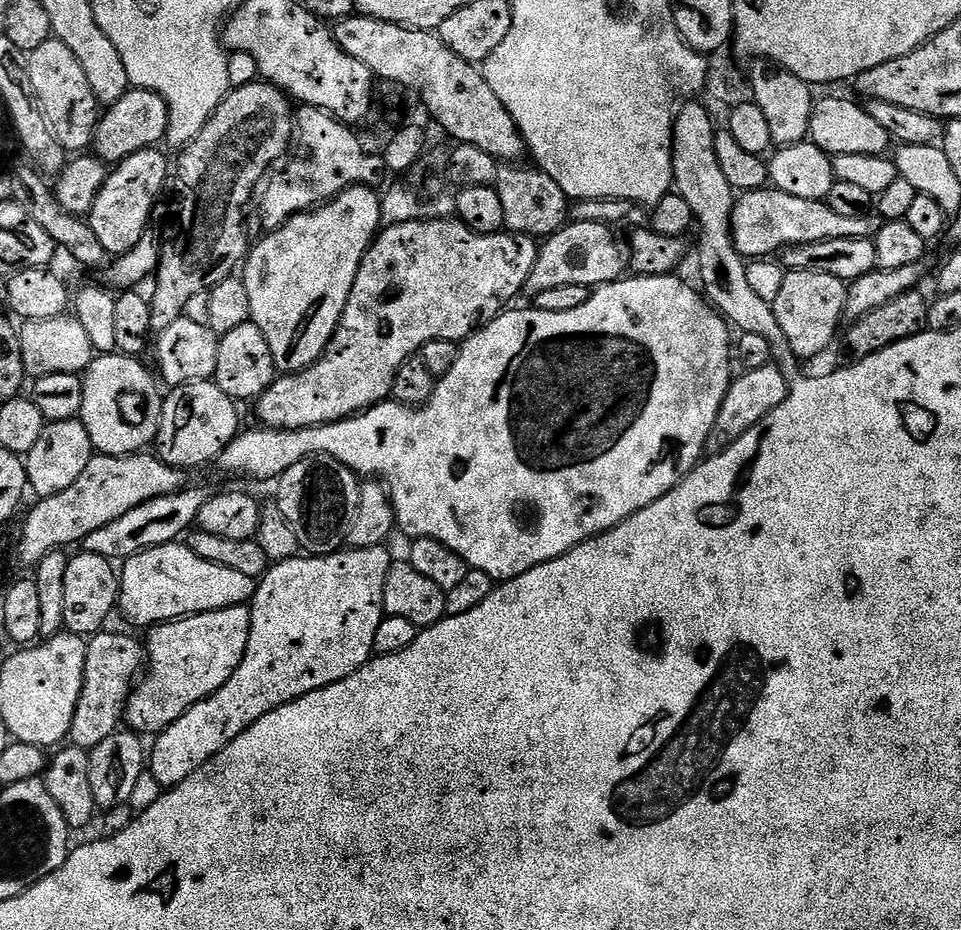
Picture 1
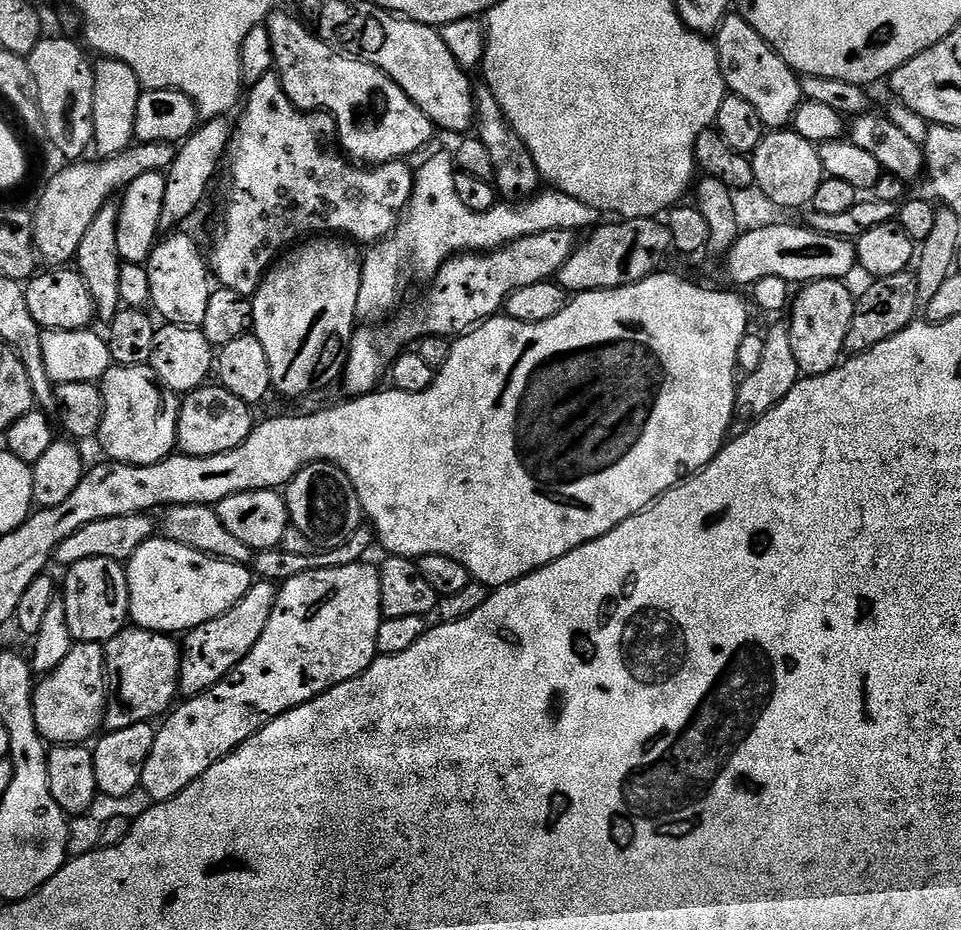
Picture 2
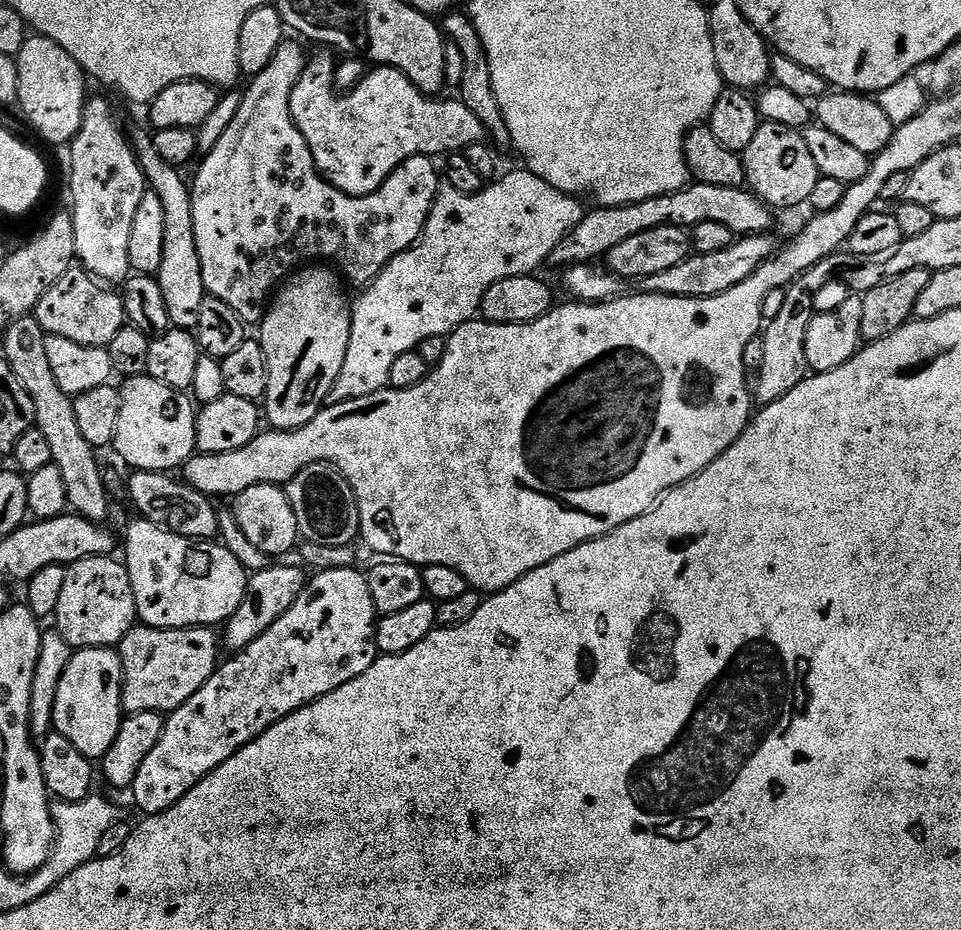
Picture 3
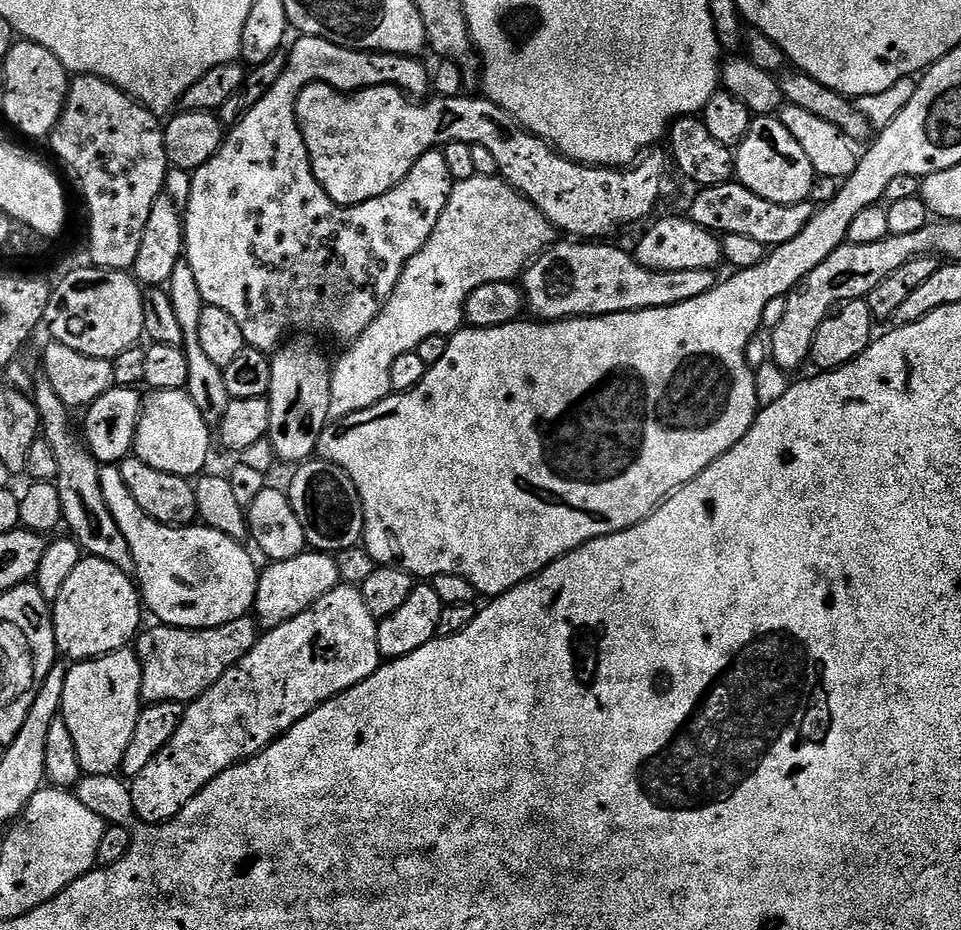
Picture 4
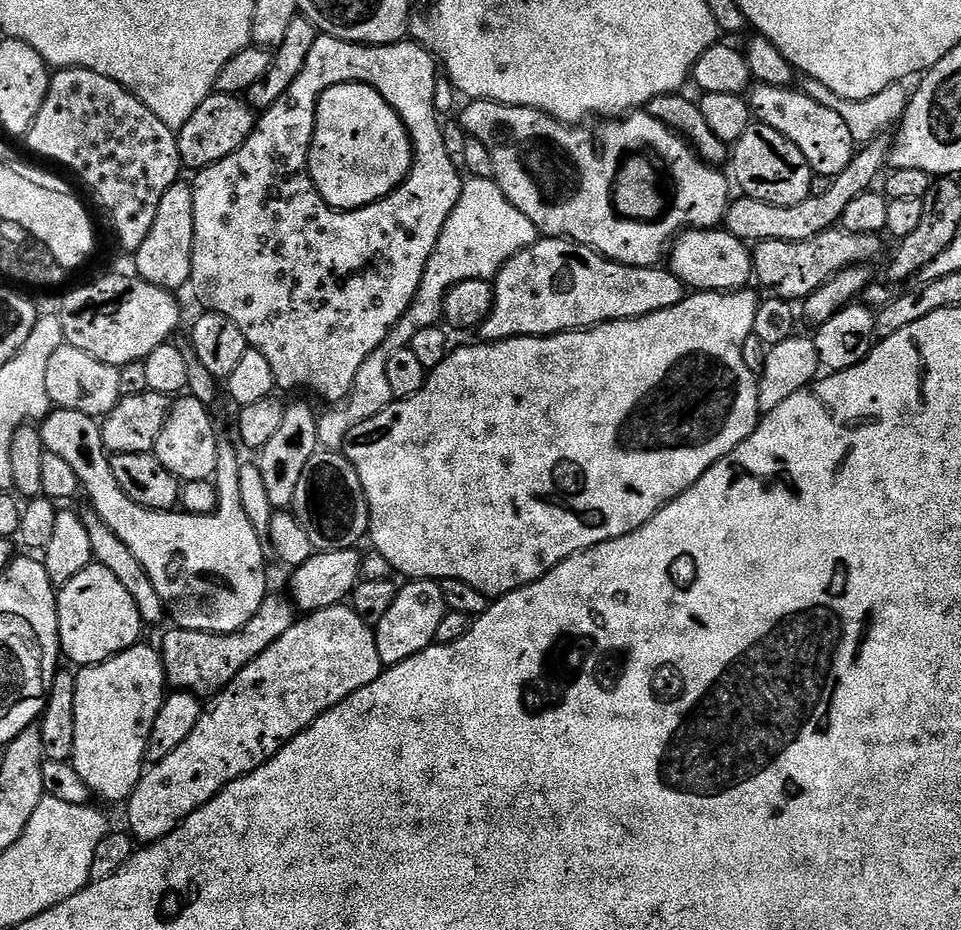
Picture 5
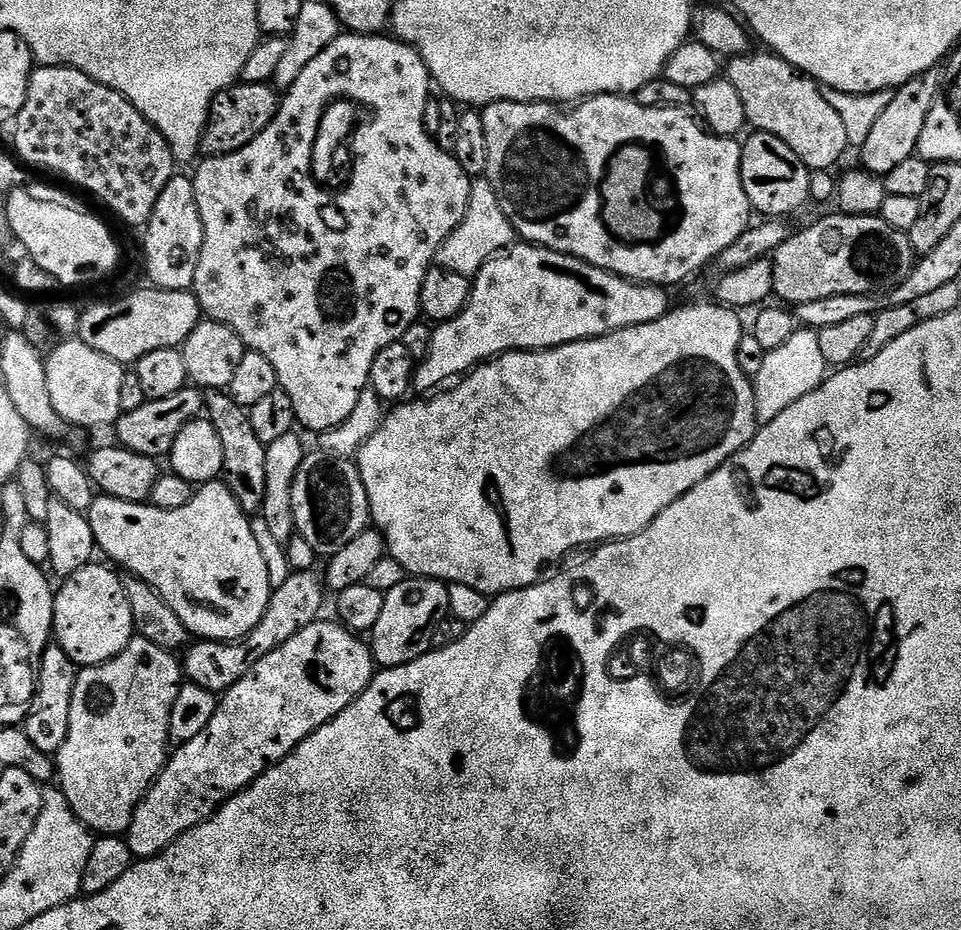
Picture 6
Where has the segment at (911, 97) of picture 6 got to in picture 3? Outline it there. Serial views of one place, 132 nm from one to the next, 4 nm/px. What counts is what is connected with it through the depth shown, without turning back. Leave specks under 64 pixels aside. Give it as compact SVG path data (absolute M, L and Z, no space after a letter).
M695 182L674 194L662 194L658 198L646 198L646 202L623 204L622 206L596 206L585 211L582 222L558 246L554 246L551 263L557 264L560 270L573 264L590 264L607 257L614 246L642 234L642 230L654 230L658 226L678 226L690 230L698 222L719 222L721 226L730 226L737 237L768 234L772 229L773 209L765 204L755 192L747 187L731 188L730 186L706 186Z

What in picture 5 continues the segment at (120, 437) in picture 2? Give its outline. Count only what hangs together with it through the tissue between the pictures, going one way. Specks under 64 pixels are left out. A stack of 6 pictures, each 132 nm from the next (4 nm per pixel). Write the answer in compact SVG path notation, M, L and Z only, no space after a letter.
M189 394L181 395L169 407L166 426L162 426L162 434L158 434L154 454L158 462L162 462L162 466L166 466L166 470L170 470L170 474L174 474L181 482L212 480L216 475L218 433L208 412L211 412L209 405L203 404L198 398Z

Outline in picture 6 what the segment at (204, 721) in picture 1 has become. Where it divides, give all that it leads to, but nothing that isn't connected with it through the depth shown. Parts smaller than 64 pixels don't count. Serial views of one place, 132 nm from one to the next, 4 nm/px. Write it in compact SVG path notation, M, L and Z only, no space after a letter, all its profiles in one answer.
M335 619L315 620L306 630L298 630L282 646L278 646L262 662L254 665L234 686L219 697L214 718L198 738L179 745L169 755L152 789L138 802L126 839L133 857L145 860L166 850L186 830L198 826L213 816L221 804L234 793L253 784L267 768L289 756L314 730L333 720L350 702L357 700L366 690L374 675L372 649L364 644L357 633Z

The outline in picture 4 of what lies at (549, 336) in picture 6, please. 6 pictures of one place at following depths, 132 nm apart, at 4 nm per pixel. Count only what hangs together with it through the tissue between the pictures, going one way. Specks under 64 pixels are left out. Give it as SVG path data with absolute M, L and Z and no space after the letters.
M612 242L560 243L545 248L522 276L527 307L533 312L533 317L544 322L678 306L682 302L690 302L690 298L702 298L702 294L718 283L717 273L711 268L646 270L631 251L623 252L608 244Z

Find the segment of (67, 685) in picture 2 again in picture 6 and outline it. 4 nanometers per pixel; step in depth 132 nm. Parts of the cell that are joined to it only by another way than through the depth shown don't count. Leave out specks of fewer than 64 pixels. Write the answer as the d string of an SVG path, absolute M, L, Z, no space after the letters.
M133 638L113 660L94 668L80 668L76 674L74 698L70 702L70 734L55 753L58 787L70 802L72 813L100 836L124 836L132 824L138 802L152 789L170 755L170 710L182 683L182 664L173 653Z

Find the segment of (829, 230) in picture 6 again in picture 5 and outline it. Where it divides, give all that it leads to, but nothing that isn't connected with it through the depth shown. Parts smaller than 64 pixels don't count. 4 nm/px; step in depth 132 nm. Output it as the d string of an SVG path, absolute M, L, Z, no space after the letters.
M834 227L810 238L806 242L778 242L762 240L752 248L752 271L755 283L769 288L769 293L779 299L803 301L818 286L822 286L834 274L847 268L867 265L880 252L879 235L852 234L842 227Z

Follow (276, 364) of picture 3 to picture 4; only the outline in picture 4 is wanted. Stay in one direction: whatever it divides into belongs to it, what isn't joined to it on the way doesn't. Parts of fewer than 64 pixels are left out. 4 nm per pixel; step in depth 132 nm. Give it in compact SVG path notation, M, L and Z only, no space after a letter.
M289 339L271 357L270 390L266 397L270 406L270 426L266 440L272 443L273 454L291 466L299 465L316 452L316 443L330 420L332 364L312 340L315 339Z

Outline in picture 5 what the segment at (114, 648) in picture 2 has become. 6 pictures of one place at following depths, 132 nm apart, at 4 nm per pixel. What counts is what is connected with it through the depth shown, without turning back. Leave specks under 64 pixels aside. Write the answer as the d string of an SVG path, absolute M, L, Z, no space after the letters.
M287 595L265 596L262 606L258 606L258 614L246 622L237 632L199 632L173 627L173 632L164 636L164 641L158 644L160 657L164 660L164 679L173 689L181 692L193 692L201 698L211 698L221 692L230 681L258 654L270 650L286 630L296 623L297 609Z

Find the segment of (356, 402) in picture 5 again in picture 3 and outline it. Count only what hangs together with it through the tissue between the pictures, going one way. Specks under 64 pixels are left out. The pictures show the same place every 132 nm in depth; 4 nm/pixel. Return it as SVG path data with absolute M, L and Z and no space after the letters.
M521 170L521 172L505 171L499 180L485 183L483 190L474 194L462 194L458 190L454 190L454 186L450 186L446 182L441 183L440 192L436 195L436 201L430 210L430 218L426 222L422 234L416 239L416 243L393 258L378 274L376 281L363 289L359 293L360 297L354 300L352 304L352 325L350 326L350 346L346 350L346 362L342 362L342 374L338 374L338 378L330 390L328 404L341 404L342 402L350 402L354 398L366 398L375 392L383 392L385 388L389 387L390 370L393 369L394 362L402 354L417 351L420 344L426 342L426 338L438 338L439 336L447 338L457 328L461 328L463 324L468 323L469 320L477 319L482 298L486 294L486 290L490 290L490 286L494 286L494 282L502 282L502 278L531 276L537 270L540 270L536 268L542 267L544 263L547 265L552 259L554 246L558 246L558 242L562 242L562 238L566 238L574 230L574 226L578 226L578 222L582 222L586 208L585 205L580 204L583 203L577 197L550 186L550 182L538 178L527 170Z

